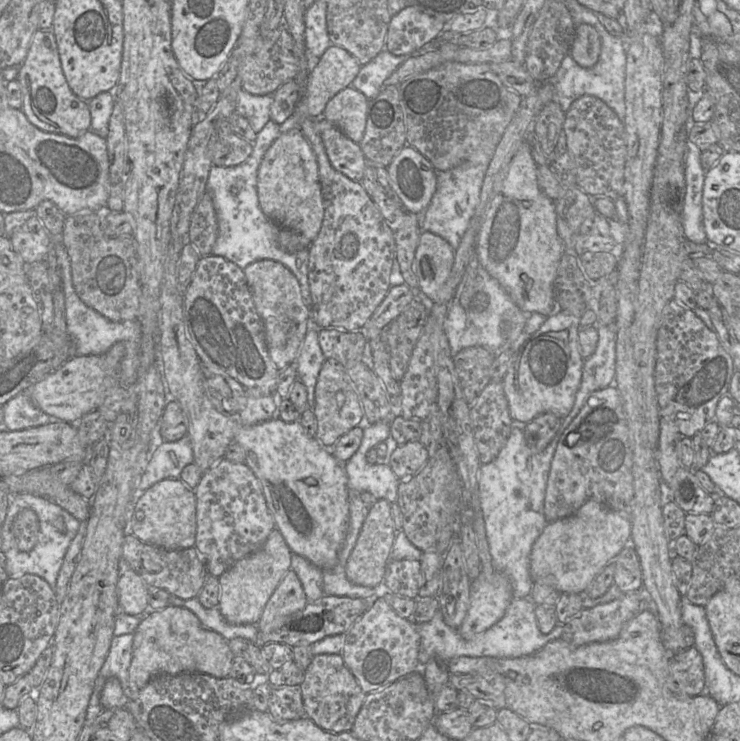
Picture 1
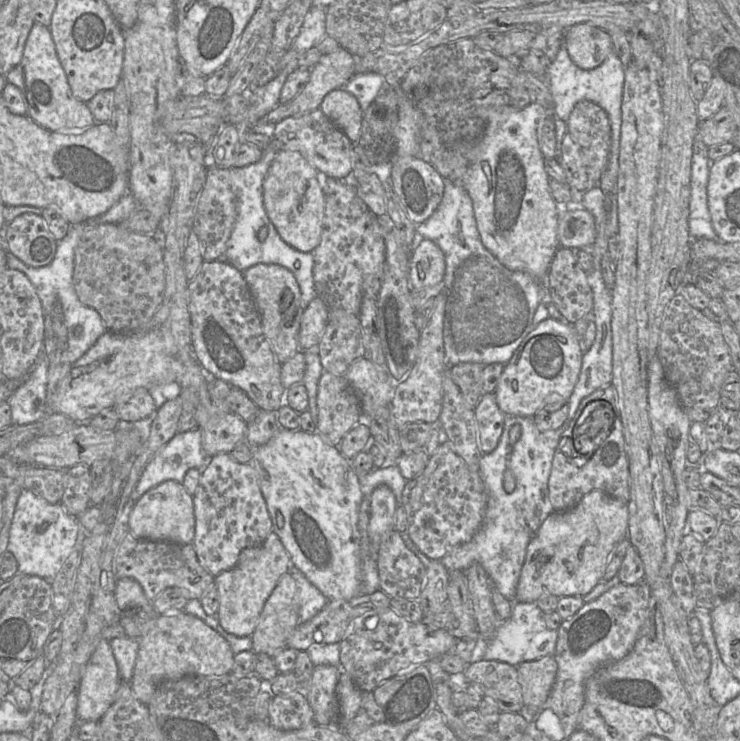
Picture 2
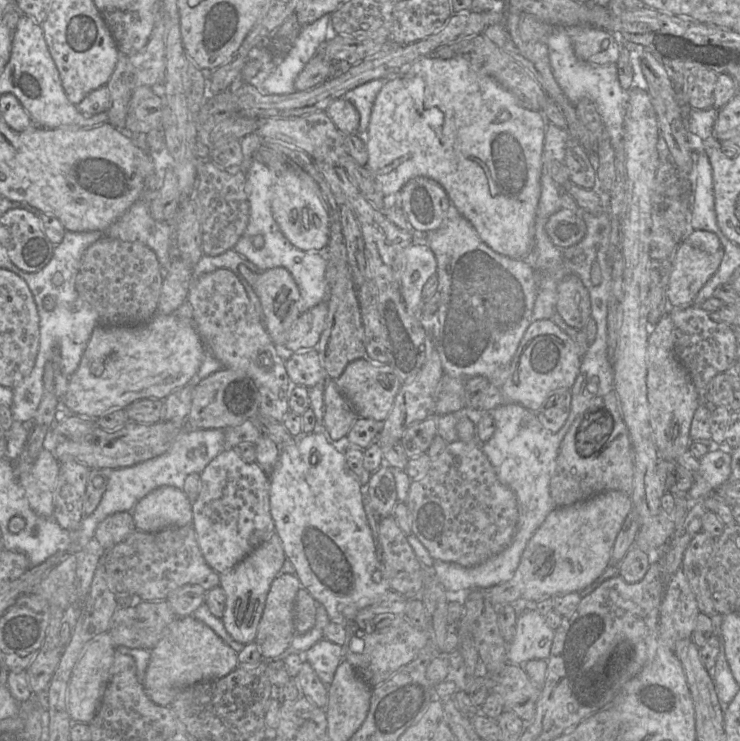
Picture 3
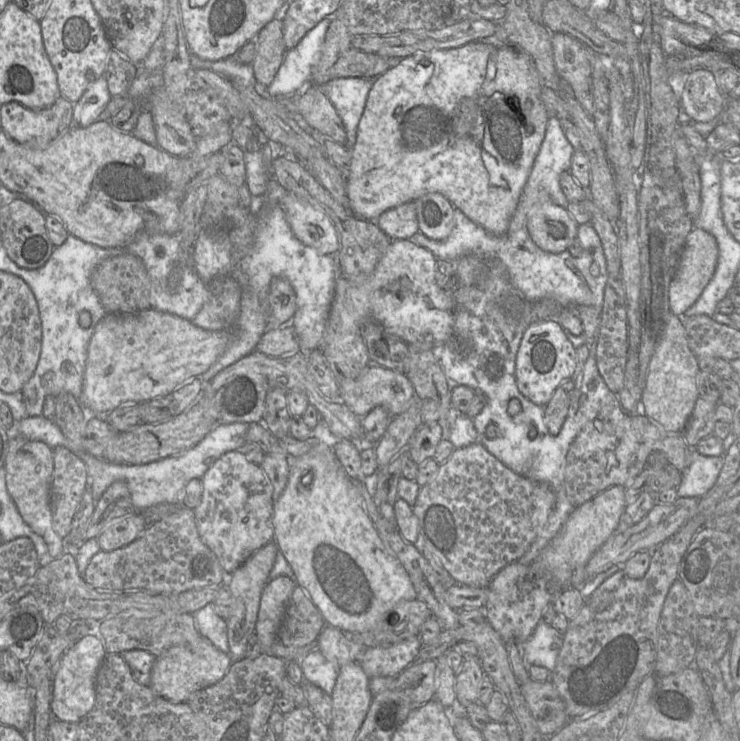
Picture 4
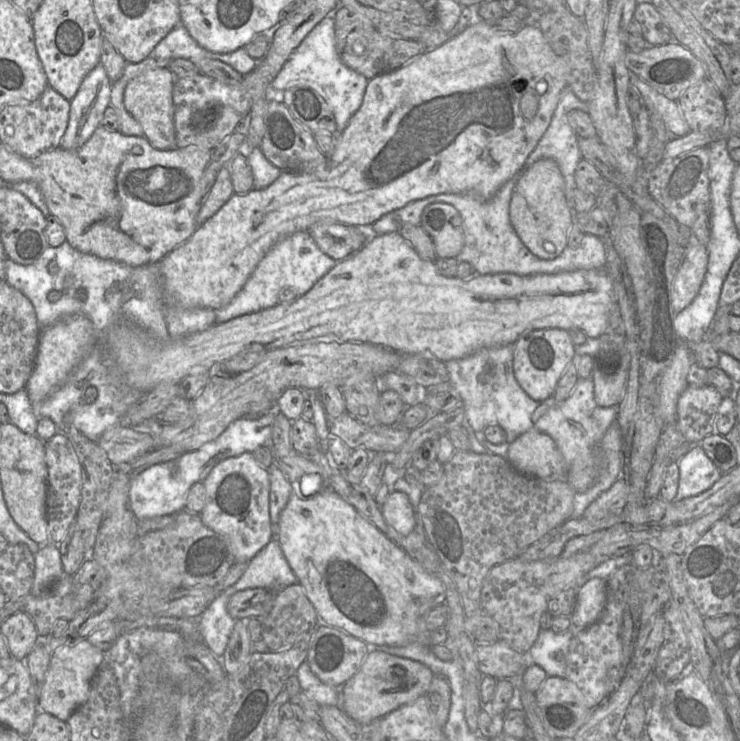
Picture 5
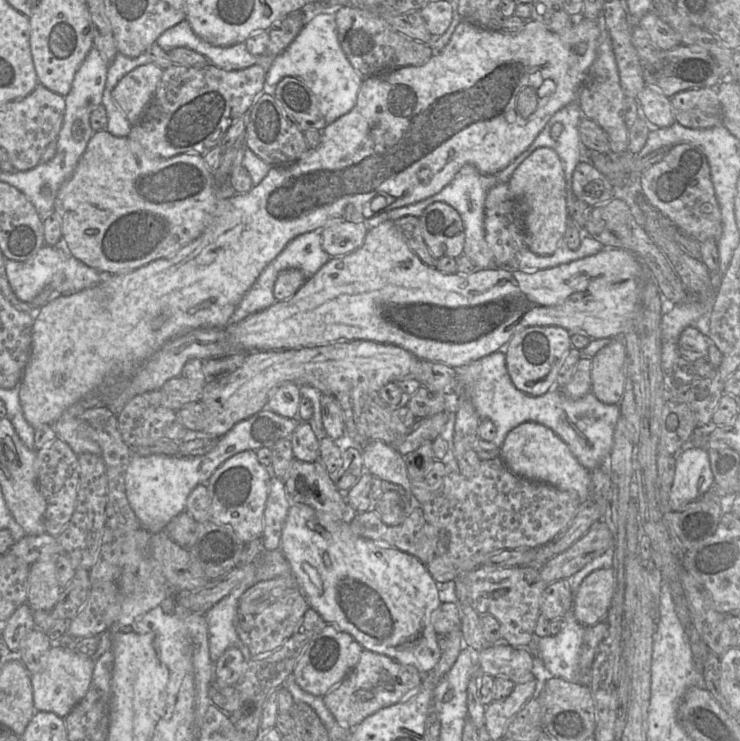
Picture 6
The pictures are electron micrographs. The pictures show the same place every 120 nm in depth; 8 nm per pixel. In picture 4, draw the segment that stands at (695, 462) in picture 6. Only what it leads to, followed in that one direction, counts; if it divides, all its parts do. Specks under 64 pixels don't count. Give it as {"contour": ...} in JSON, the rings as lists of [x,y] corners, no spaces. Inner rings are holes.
{"contour":[[[693,449],[691,464],[681,472],[678,498],[704,496],[716,483],[723,463],[723,456],[703,456]]]}

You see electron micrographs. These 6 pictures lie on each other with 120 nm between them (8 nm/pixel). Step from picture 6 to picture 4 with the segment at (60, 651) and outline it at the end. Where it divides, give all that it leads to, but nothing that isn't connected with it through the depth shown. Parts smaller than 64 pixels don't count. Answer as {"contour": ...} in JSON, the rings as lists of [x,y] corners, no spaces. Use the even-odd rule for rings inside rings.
{"contour":[[[94,633],[77,639],[62,655],[52,675],[52,719],[78,723],[95,704],[95,682],[98,669],[107,655],[101,638]]]}

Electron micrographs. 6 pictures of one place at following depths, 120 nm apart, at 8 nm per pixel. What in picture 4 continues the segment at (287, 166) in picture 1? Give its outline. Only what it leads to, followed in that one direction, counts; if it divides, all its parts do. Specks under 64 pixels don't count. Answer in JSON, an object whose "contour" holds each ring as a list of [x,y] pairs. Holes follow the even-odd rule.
{"contour":[[[288,191],[280,199],[280,207],[294,236],[300,242],[325,255],[337,254],[339,249],[337,230],[324,212]]]}

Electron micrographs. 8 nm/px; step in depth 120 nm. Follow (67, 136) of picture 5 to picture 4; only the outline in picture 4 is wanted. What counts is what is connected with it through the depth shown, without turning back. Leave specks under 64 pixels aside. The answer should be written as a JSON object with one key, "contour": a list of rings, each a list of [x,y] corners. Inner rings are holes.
{"contour":[[[106,76],[97,78],[73,105],[71,127],[87,127],[96,122],[111,98]]]}

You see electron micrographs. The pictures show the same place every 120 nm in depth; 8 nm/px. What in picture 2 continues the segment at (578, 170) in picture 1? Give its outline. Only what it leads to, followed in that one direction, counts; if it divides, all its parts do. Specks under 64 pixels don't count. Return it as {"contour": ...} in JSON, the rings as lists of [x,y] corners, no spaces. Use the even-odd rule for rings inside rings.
{"contour":[[[581,100],[573,108],[567,123],[568,133],[580,145],[582,160],[589,176],[599,184],[607,166],[611,147],[611,124],[606,111],[590,100]]]}

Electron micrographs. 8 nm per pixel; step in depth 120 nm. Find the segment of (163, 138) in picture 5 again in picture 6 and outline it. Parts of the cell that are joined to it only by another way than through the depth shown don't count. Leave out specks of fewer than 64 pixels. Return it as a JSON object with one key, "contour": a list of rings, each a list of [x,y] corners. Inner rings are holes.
{"contour":[[[147,63],[127,73],[113,88],[112,98],[131,125],[137,124],[143,117],[162,74],[162,68],[154,63]]]}

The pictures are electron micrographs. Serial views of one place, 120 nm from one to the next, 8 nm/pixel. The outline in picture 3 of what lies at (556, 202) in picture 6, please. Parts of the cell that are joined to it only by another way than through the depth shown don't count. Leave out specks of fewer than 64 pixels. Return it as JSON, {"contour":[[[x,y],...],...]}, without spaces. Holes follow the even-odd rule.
{"contour":[[[560,209],[546,222],[545,231],[558,248],[569,248],[578,244],[586,235],[585,221],[577,213]]]}

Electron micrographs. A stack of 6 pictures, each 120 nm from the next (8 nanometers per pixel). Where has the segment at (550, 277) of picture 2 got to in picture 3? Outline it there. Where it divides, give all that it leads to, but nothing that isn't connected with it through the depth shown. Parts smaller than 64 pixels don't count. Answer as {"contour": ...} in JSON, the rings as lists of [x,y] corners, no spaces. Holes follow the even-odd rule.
{"contour":[[[566,276],[557,286],[556,312],[576,330],[586,327],[591,317],[591,301],[587,288],[579,277]]]}

